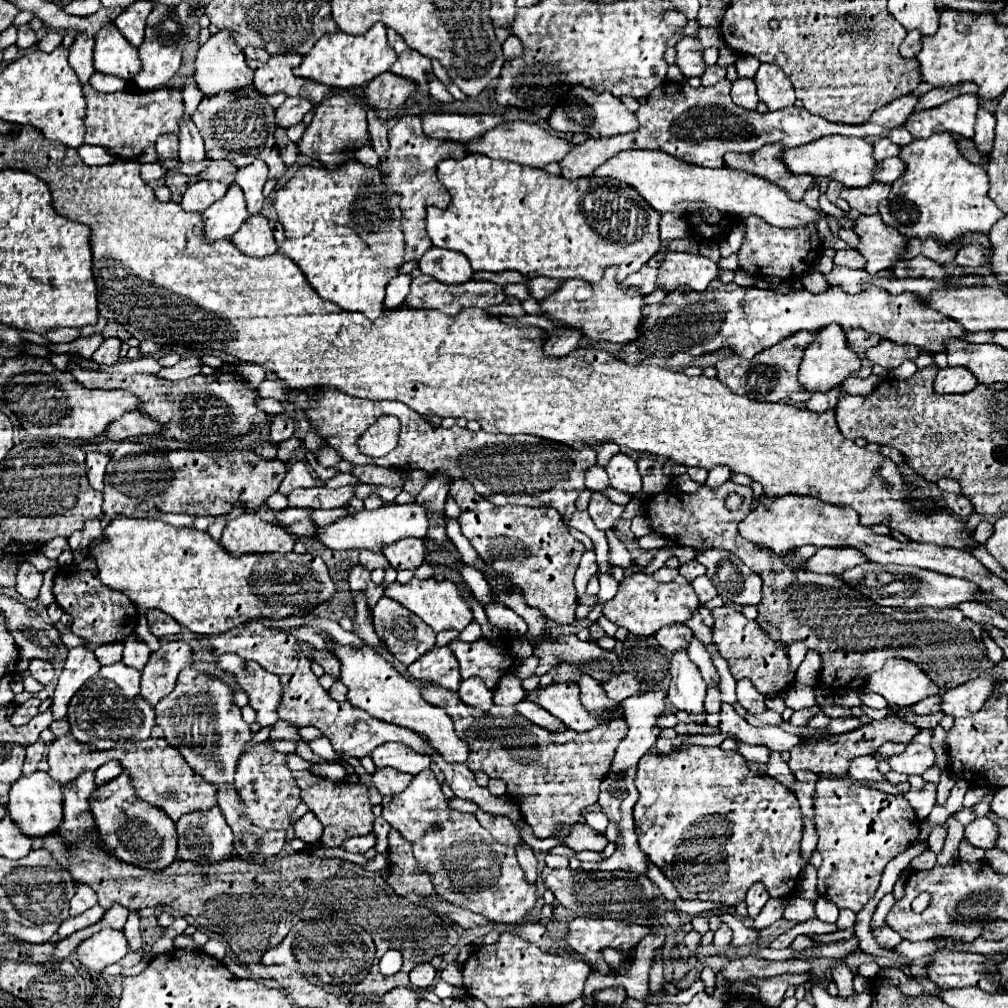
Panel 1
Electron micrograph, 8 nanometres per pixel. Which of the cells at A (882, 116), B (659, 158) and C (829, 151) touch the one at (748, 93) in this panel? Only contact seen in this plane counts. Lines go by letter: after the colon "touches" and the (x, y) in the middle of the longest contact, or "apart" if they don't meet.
A: touches (740, 105)
B: apart
C: apart

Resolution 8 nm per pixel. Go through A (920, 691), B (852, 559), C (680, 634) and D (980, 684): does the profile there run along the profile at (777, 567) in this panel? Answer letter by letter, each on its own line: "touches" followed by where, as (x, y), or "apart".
A: touches (909, 662)
B: touches (816, 572)
C: apart
D: touches (968, 680)

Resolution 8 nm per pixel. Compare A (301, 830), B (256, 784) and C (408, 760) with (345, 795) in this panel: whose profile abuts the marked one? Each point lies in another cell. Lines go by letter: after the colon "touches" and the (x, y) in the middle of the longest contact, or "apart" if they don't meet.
A: touches (321, 822)
B: touches (296, 785)
C: apart

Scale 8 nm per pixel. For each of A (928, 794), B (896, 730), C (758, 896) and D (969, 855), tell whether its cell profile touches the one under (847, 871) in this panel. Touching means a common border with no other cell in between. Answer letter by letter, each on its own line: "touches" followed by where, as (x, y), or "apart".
A: touches (912, 807)
B: touches (830, 778)
C: apart
D: apart

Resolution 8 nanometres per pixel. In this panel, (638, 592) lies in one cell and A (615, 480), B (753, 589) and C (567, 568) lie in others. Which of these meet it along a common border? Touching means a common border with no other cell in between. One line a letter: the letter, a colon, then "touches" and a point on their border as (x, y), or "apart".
A: apart
B: apart
C: apart

